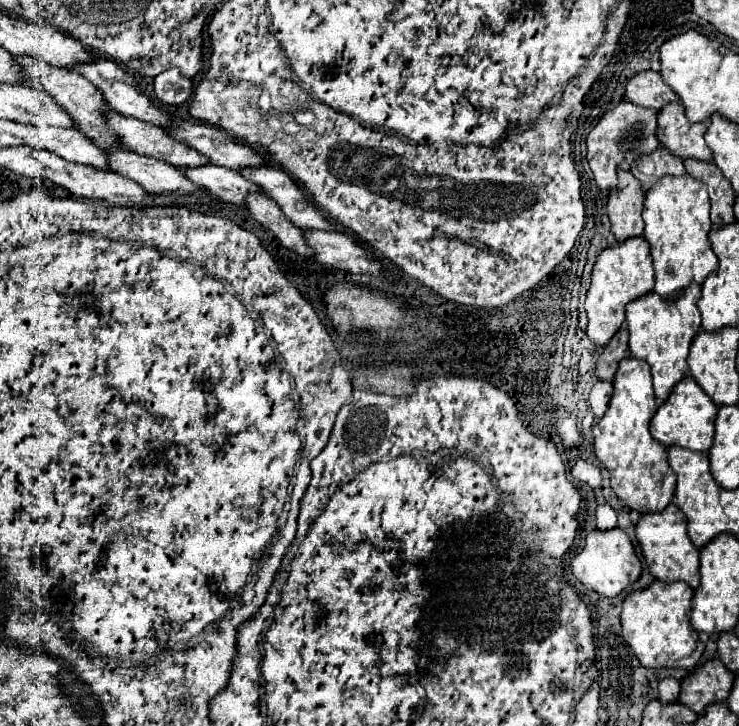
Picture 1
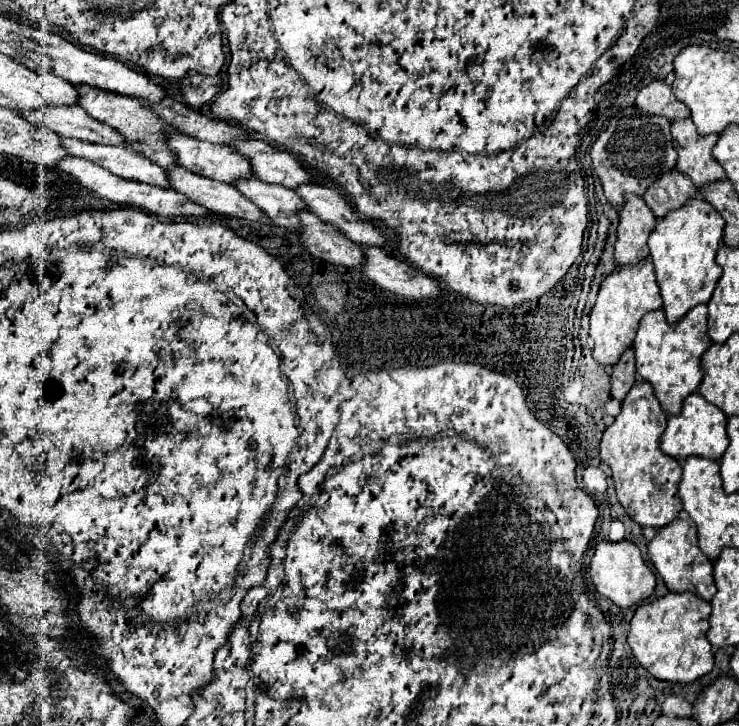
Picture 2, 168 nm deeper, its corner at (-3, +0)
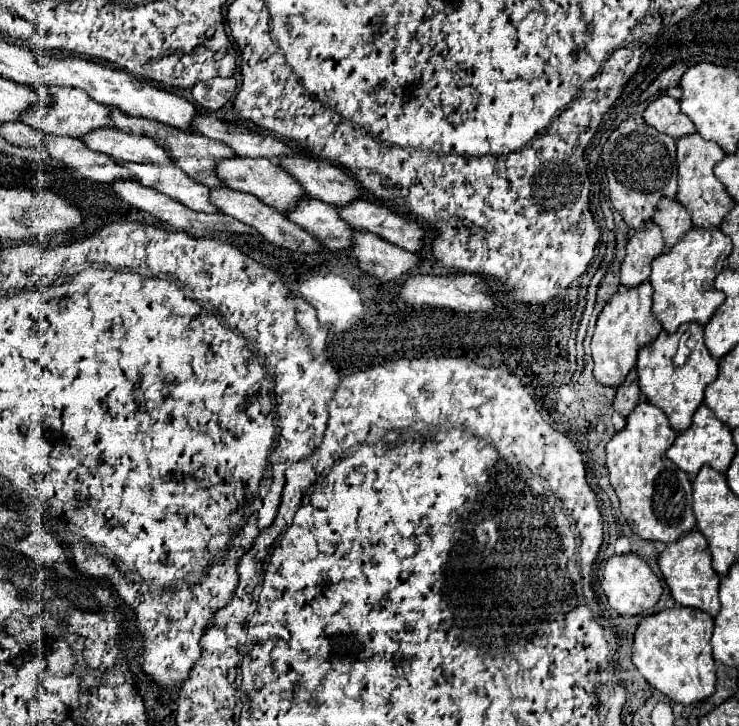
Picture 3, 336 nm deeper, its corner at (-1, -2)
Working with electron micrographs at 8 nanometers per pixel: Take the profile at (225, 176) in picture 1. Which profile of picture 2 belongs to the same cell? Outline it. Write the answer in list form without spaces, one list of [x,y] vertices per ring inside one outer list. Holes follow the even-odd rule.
[[[238,179],[232,183],[246,199],[250,199],[274,225],[286,227],[290,231],[298,231],[296,225],[296,211],[304,209],[300,197],[284,185],[270,185],[262,183],[260,179]]]

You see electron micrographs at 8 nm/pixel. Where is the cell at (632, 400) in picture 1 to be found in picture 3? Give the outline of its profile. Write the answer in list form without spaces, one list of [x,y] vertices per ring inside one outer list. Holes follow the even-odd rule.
[[[646,401],[638,403],[634,415],[626,421],[626,427],[616,433],[606,447],[606,467],[610,483],[620,499],[620,511],[632,533],[638,537],[676,543],[682,535],[696,529],[696,517],[692,511],[692,479],[666,457],[666,451],[676,439],[676,431],[668,425],[666,415]]]

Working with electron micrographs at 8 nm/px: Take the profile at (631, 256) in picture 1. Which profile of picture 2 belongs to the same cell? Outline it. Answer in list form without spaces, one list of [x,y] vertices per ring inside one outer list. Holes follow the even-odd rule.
[[[646,257],[638,265],[618,265],[610,275],[600,283],[596,305],[590,313],[590,337],[594,339],[594,359],[600,365],[614,365],[624,349],[634,341],[640,319],[654,309],[662,307],[660,289],[654,275],[652,259]]]

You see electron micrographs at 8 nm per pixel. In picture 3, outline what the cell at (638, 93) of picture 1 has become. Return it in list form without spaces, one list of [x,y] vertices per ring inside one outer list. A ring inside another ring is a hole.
[[[660,95],[646,107],[644,121],[656,131],[672,135],[674,139],[694,133],[694,125],[690,123],[690,119],[686,119],[686,115],[682,115],[678,101],[668,95]]]

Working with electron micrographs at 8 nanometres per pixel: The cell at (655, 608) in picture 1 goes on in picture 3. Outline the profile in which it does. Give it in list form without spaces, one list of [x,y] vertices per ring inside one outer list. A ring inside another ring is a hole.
[[[690,607],[664,609],[656,615],[644,617],[638,625],[632,663],[654,689],[674,703],[692,705],[704,701],[716,691],[716,663],[710,647],[712,631],[714,619],[704,611]]]

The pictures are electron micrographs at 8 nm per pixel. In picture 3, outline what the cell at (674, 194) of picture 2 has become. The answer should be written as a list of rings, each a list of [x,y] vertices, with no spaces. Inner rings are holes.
[[[662,199],[662,203],[658,203],[654,211],[654,221],[662,229],[666,249],[674,247],[686,235],[686,231],[692,229],[688,211],[674,199]]]

